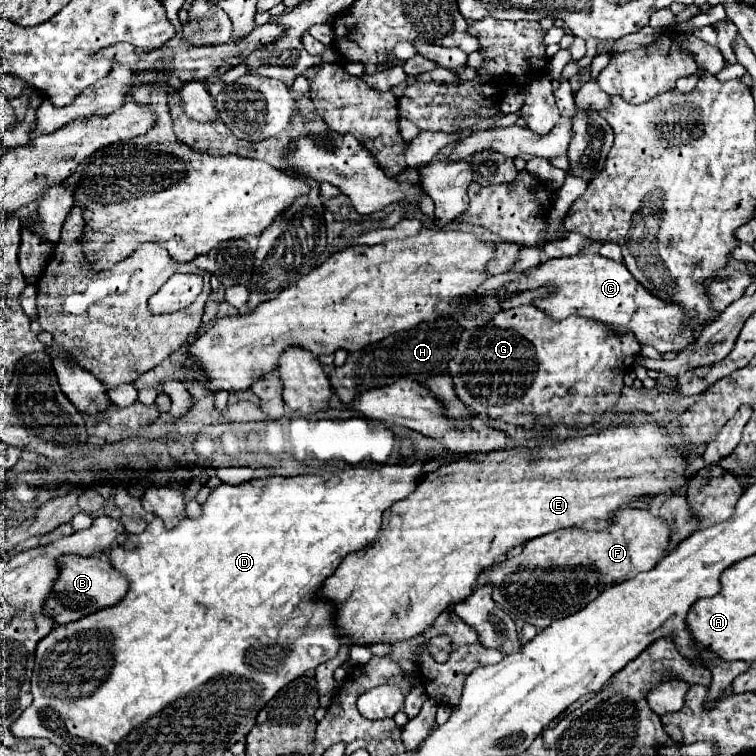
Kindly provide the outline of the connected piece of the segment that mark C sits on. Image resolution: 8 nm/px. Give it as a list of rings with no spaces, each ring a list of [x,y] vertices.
[[[579,253],[575,257],[559,257],[541,263],[527,271],[525,277],[505,285],[509,293],[537,289],[541,285],[555,285],[557,291],[547,297],[537,297],[533,303],[543,307],[553,319],[565,319],[569,315],[589,317],[607,323],[615,333],[633,331],[641,345],[653,345],[657,351],[683,351],[697,345],[703,325],[697,317],[687,319],[689,313],[681,303],[669,303],[649,293],[623,263],[611,261],[599,253]]]

